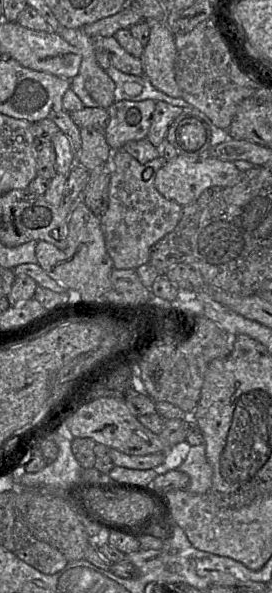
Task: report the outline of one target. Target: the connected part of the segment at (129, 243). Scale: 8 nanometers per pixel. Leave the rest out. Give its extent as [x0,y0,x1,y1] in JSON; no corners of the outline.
[99,150,183,269]

